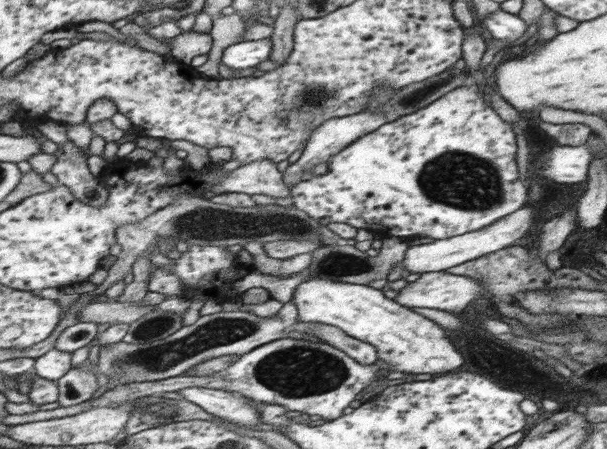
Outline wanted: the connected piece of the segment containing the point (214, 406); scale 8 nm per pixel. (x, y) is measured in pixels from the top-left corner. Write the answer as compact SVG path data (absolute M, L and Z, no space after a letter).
M185 388L179 393L185 400L197 404L215 416L219 415L241 426L259 426L261 415L247 397L240 394L212 388Z

